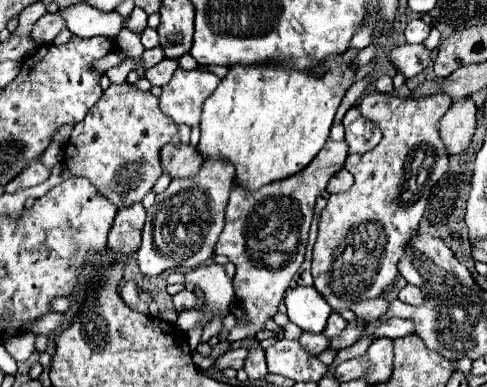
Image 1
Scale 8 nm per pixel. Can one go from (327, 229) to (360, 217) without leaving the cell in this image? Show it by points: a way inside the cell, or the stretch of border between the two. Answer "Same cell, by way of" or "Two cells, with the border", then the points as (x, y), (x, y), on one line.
Same cell, by way of (343, 218)

